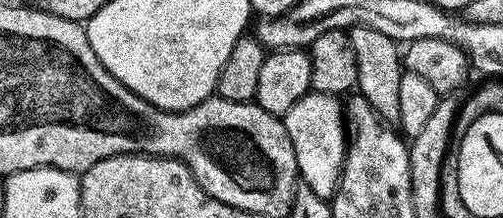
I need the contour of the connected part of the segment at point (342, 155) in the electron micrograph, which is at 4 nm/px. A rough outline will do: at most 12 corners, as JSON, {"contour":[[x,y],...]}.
{"contour":[[307,92],[284,117],[301,183],[333,197],[344,104]]}

